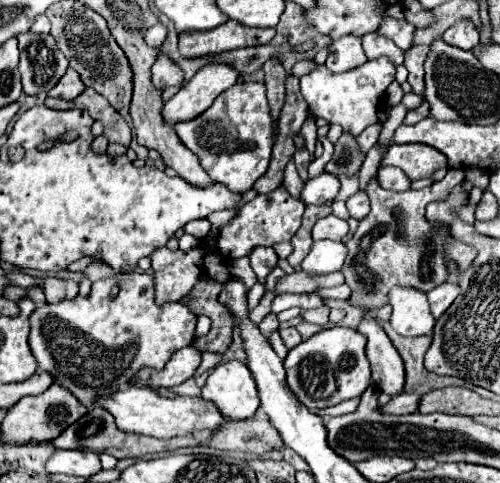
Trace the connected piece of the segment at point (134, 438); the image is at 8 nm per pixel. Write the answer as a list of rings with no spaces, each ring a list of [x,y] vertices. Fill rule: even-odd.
[[[91,408],[83,418],[79,418],[75,424],[71,424],[69,428],[63,430],[63,434],[59,434],[55,440],[49,442],[55,448],[73,448],[73,450],[91,450],[95,454],[107,452],[115,458],[143,458],[147,454],[153,452],[165,452],[165,450],[175,450],[181,446],[197,446],[193,436],[179,436],[179,438],[171,438],[171,440],[159,440],[159,438],[151,438],[151,436],[139,436],[139,434],[129,434],[129,432],[119,432],[119,428],[115,428],[115,418],[105,410],[105,408]]]

